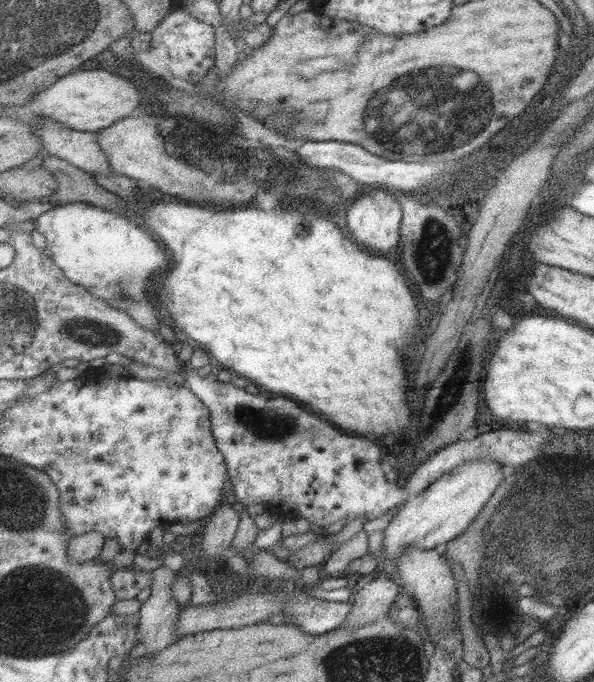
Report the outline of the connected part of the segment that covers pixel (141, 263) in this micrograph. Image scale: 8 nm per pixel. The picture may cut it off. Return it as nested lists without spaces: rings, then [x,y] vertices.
[[[74,202],[55,204],[51,210],[39,214],[35,219],[34,228],[45,237],[45,248],[51,252],[52,261],[63,271],[65,278],[73,284],[82,286],[95,298],[107,302],[111,308],[131,316],[135,324],[139,324],[139,328],[143,330],[155,332],[157,326],[161,325],[159,312],[153,306],[147,284],[153,282],[153,278],[159,274],[161,268],[165,270],[165,266],[169,264],[168,254],[163,243],[155,239],[155,236],[143,225],[137,224],[128,215],[119,215],[84,202]]]

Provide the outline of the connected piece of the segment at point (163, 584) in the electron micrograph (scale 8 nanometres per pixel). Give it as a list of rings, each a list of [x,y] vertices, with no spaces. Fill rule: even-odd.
[[[163,564],[158,568],[151,570],[151,587],[148,598],[140,604],[140,608],[137,613],[137,638],[141,640],[145,648],[145,657],[153,657],[157,652],[167,648],[170,644],[173,644],[175,640],[179,640],[183,636],[182,633],[177,632],[175,629],[175,622],[177,622],[177,616],[181,610],[180,604],[178,604],[171,594],[171,581],[175,577],[176,572],[165,567]]]

